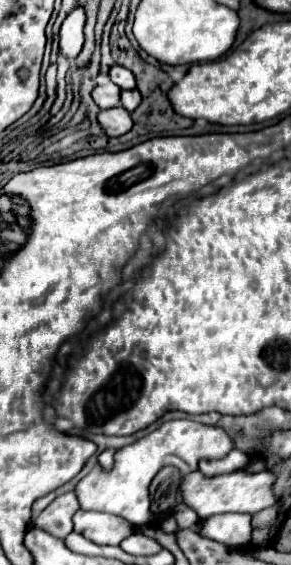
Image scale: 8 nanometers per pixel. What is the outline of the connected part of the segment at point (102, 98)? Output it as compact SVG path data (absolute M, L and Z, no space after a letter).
M109 82L105 86L97 86L91 92L91 96L101 110L109 110L109 108L115 108L121 104L121 88L117 88L113 82Z

